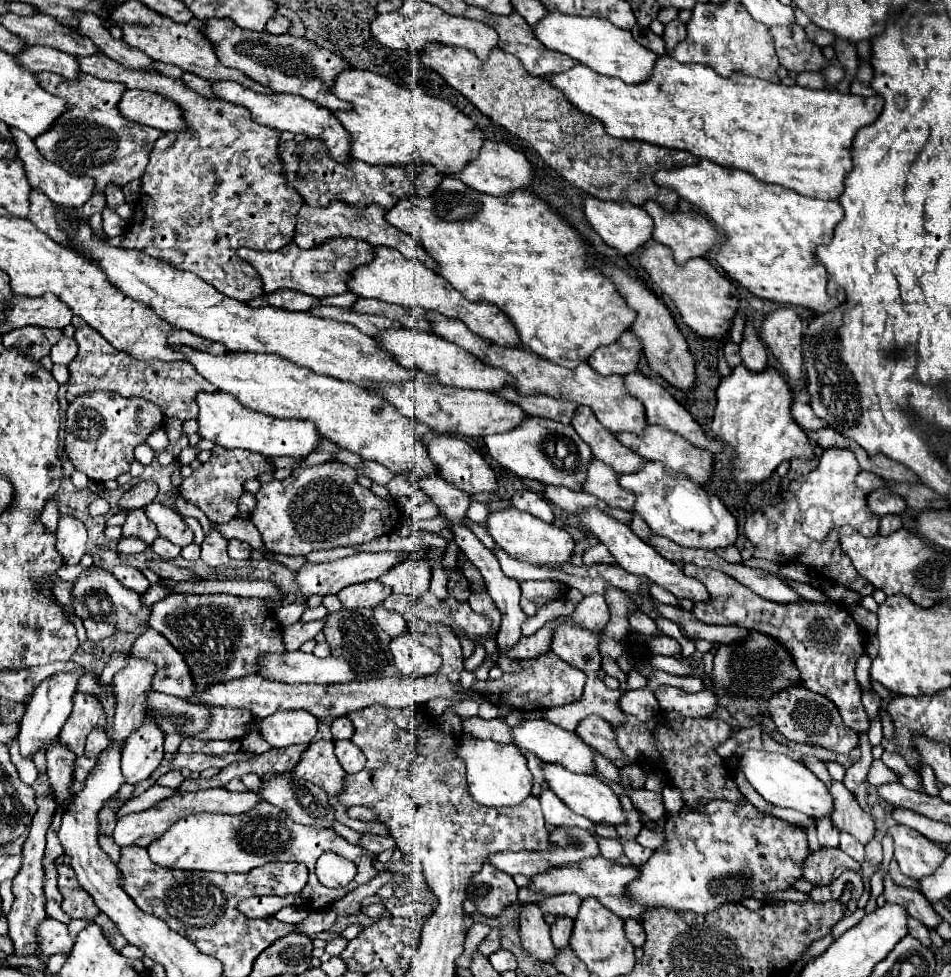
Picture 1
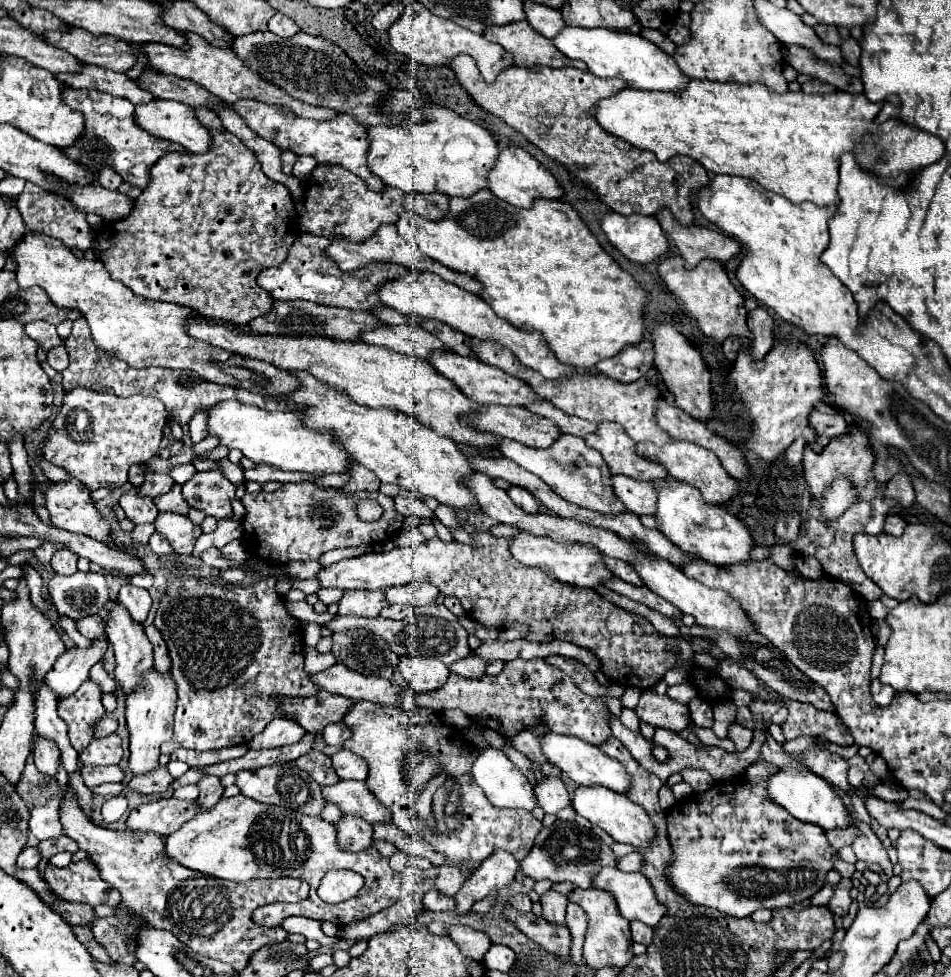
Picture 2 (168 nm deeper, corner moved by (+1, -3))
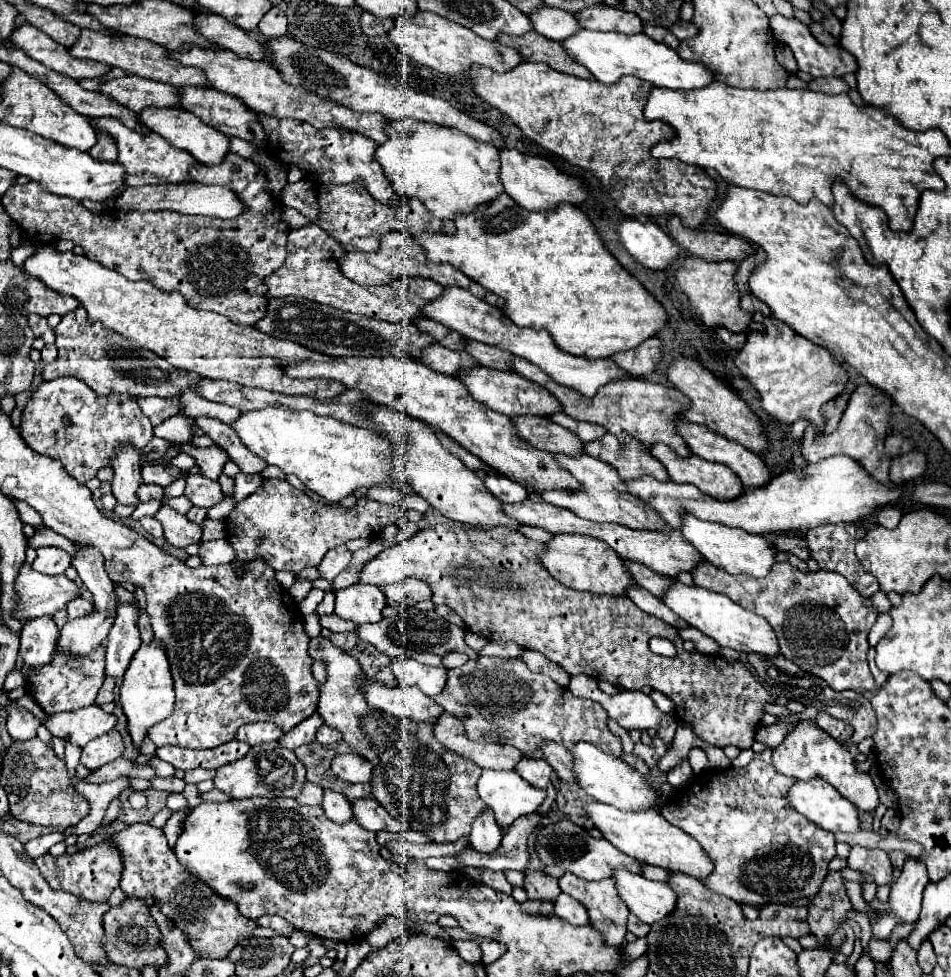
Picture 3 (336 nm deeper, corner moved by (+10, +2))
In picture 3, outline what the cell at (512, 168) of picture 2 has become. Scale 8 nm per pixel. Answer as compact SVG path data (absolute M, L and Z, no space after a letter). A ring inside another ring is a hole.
M501 149L501 183L505 187L505 193L509 193L515 203L529 211L549 211L559 207L561 201L581 205L589 199L579 177L565 175L551 161L543 157L523 155L517 149Z

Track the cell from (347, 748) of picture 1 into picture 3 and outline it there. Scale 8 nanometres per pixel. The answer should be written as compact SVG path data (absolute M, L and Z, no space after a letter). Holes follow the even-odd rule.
M347 753L347 755L337 755L333 759L331 765L333 773L347 781L347 783L369 783L373 767L365 757L359 757L355 753Z

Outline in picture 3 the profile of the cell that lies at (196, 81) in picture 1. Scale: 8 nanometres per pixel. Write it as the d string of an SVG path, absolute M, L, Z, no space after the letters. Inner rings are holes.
M299 181L297 185L287 183L283 193L281 193L281 201L289 207L295 207L301 215L305 215L307 219L315 221L319 219L319 207L317 207L317 193L315 193L315 185L305 181Z

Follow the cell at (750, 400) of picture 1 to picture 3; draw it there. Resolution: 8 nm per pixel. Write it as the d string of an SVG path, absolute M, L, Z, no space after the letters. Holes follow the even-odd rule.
M773 317L765 318L765 333L751 331L739 351L735 365L749 379L749 383L761 395L761 407L775 419L793 423L797 419L811 419L817 427L823 427L821 407L833 401L847 383L847 371L837 363L829 351L805 341L786 323Z

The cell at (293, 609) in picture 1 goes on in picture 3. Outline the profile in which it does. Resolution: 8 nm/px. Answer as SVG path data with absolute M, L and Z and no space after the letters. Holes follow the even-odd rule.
M295 579L295 583L293 583L293 587L289 589L289 593L291 593L291 597L299 603L299 601L303 601L305 597L307 597L307 593L311 591L311 581L305 581L305 579Z

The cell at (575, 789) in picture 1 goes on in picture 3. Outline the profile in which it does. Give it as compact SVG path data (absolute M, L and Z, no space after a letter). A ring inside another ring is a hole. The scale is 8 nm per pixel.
M597 801L585 803L585 809L589 813L589 819L595 823L595 827L603 833L603 837L611 841L617 849L621 849L625 855L641 863L663 867L667 871L683 871L685 875L691 875L699 881L705 881L713 873L715 865L707 857L703 847L693 837L689 837L685 831L671 825L661 813L651 811L651 809L639 811L639 813L625 813L625 811L619 811L611 805L597 803Z

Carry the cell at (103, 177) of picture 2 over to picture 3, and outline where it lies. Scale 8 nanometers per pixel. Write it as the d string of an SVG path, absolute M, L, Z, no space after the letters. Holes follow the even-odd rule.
M97 133L97 135L99 135L99 141L89 151L91 157L93 159L99 159L99 161L115 161L117 159L115 139L109 133Z

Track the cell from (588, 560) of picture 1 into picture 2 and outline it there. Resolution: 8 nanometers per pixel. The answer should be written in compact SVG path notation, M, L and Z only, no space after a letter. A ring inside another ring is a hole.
M602 554L602 560L604 560L606 568L608 568L614 576L618 576L618 578L630 582L630 584L642 586L642 580L638 578L638 574L632 570L632 566L630 566L628 562L624 562L624 560L616 560L616 558L608 558L608 556L604 556L604 554Z

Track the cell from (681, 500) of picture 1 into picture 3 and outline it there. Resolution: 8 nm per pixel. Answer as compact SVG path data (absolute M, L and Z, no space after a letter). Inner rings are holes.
M685 515L681 533L697 551L701 551L701 555L709 563L713 563L719 569L725 569L727 573L745 573L745 575L753 575L753 577L765 577L765 575L769 575L773 563L777 563L775 545L769 543L765 537L751 535L743 529L733 529L733 527L725 527L721 523L701 521L693 515Z

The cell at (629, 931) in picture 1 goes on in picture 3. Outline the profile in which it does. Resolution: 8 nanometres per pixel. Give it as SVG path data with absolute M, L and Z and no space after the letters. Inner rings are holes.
M629 915L627 921L627 929L635 935L635 937L645 937L649 933L649 925L645 925L641 919L637 919L635 915Z

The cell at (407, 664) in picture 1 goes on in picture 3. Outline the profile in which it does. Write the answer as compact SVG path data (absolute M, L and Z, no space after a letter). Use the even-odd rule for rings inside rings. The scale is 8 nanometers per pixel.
M395 657L393 671L399 685L415 685L429 697L439 695L447 683L445 667L429 667L409 657Z

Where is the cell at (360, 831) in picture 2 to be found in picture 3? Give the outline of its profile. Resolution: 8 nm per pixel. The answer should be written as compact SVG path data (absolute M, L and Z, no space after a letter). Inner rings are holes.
M323 789L323 803L321 805L323 805L323 809L331 821L345 823L353 817L351 803L341 793L335 793L331 789Z

